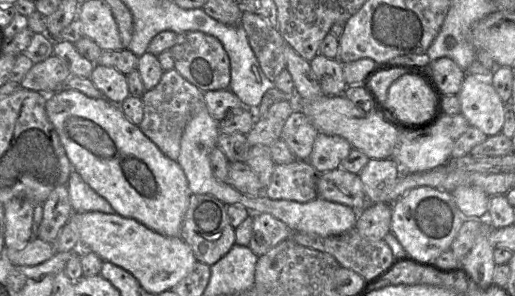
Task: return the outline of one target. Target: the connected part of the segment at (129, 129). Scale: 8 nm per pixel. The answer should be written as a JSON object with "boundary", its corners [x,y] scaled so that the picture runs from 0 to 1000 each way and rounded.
{"boundary":[[[120,304],[93,321],[87,372],[138,547],[140,574],[208,676],[223,720],[260,740],[313,794],[350,797],[353,747],[373,659],[359,584],[344,544],[322,530],[270,426],[243,392],[229,351],[210,334],[175,331],[150,304]]]}

